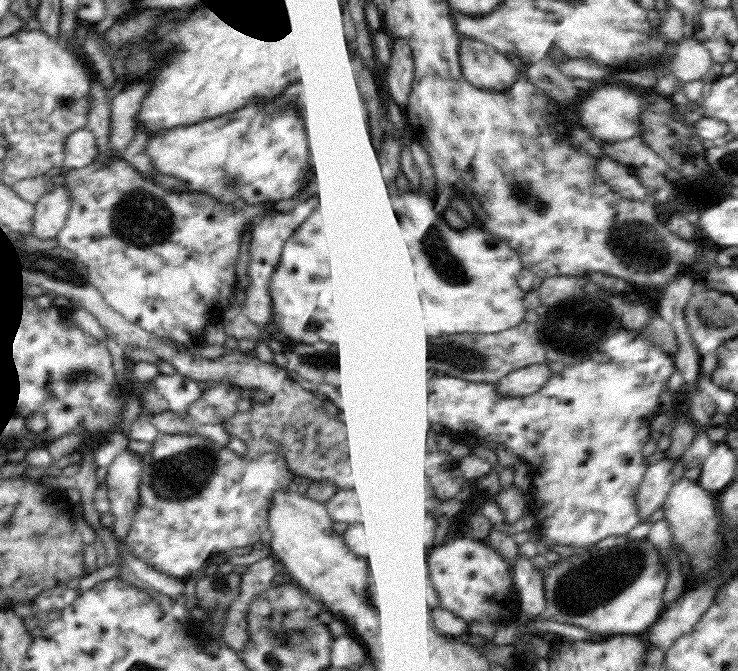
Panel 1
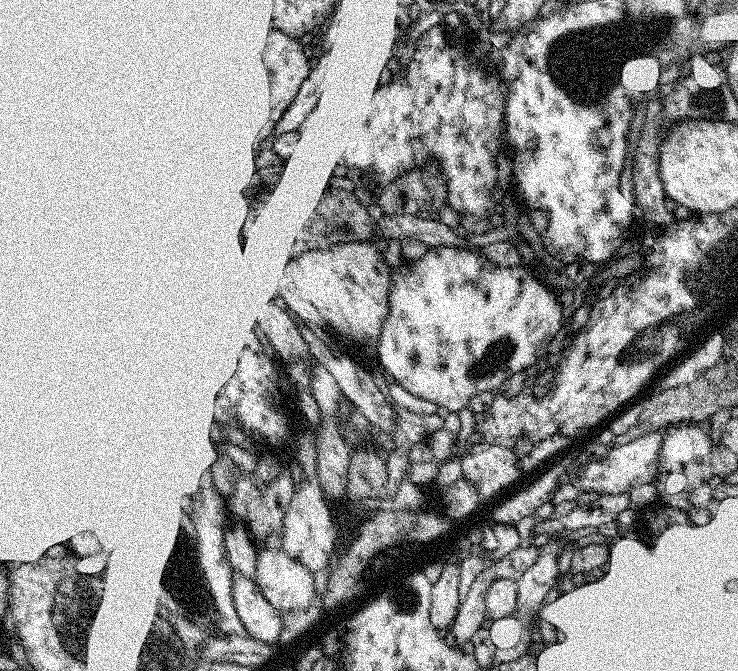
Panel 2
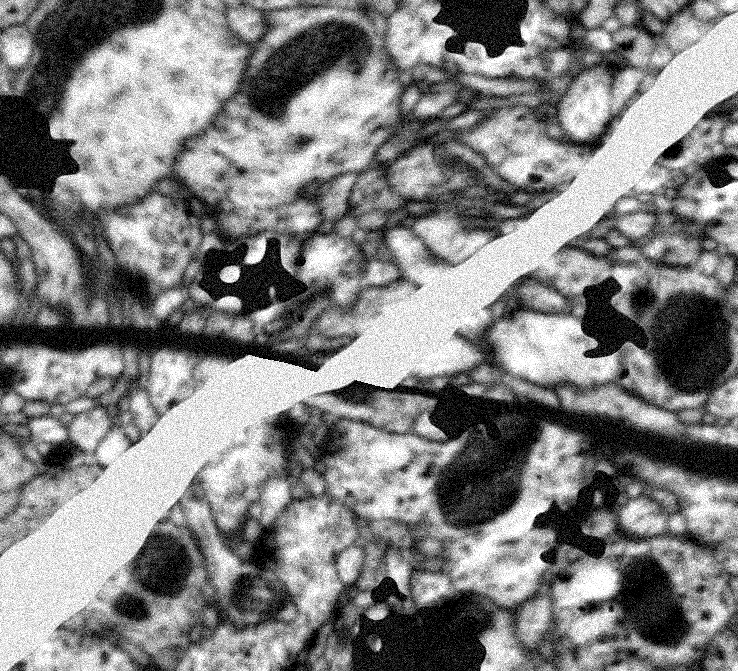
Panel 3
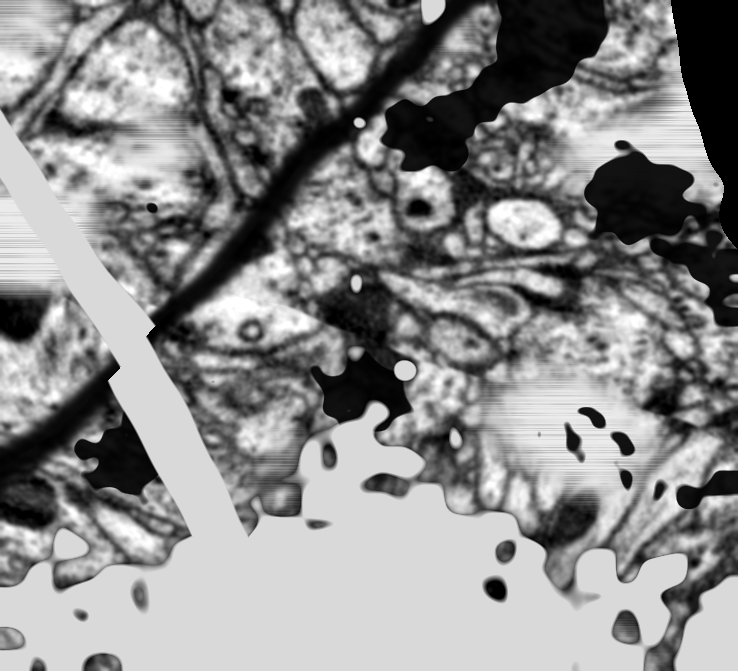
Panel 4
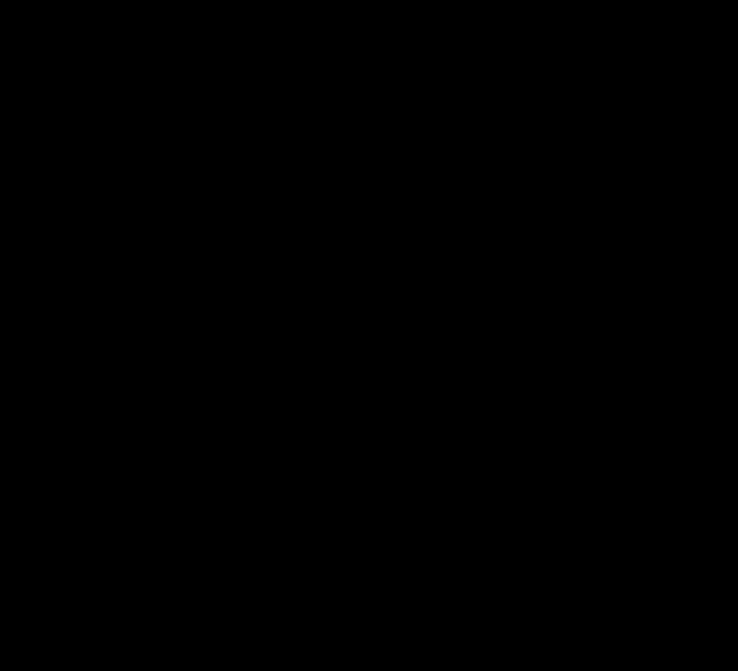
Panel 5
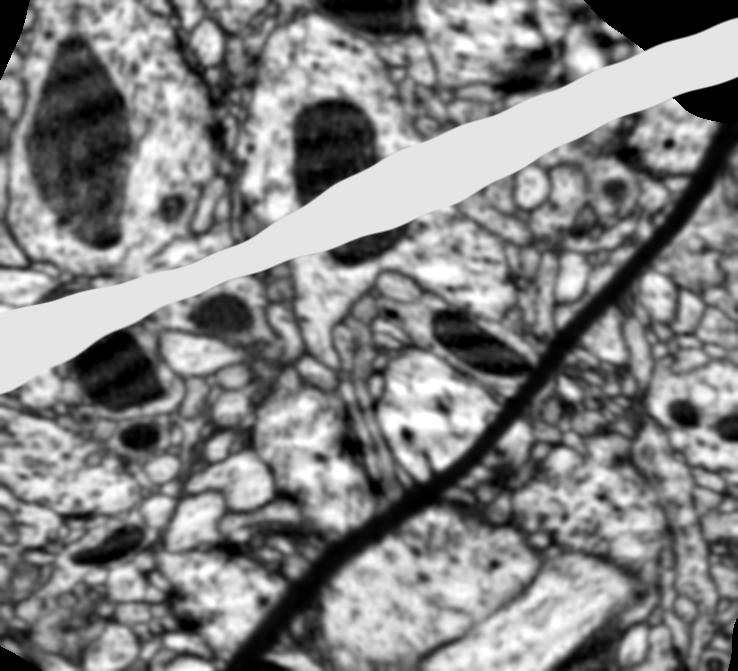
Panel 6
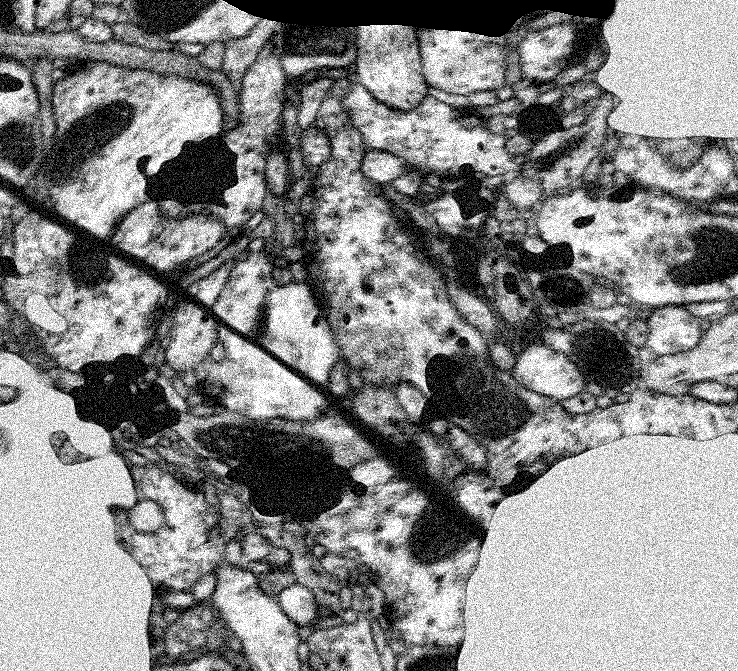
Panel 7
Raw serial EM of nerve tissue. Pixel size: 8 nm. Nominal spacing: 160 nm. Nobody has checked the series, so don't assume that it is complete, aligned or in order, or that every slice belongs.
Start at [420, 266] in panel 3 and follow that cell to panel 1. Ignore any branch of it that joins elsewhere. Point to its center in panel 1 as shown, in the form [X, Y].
[585, 428]

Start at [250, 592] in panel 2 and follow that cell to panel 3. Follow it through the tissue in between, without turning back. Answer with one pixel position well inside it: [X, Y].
[642, 519]

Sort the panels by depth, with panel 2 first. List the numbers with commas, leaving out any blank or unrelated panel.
2, 4, 1, 7, 6, 3

